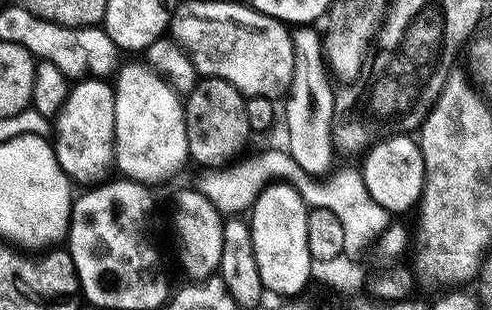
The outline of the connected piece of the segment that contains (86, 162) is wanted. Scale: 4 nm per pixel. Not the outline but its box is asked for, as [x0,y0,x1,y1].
[53,79,115,187]

